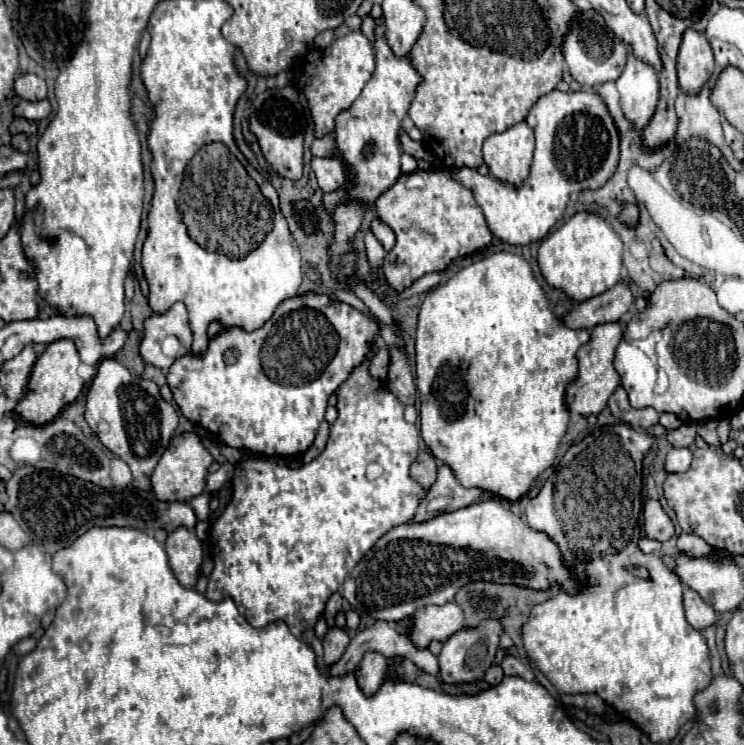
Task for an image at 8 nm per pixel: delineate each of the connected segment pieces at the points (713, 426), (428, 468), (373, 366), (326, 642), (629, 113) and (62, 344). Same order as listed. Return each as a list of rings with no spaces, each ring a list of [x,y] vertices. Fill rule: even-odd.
[[[703,420],[703,422],[699,422],[699,436],[711,446],[719,446],[717,420]]]
[[[423,450],[411,468],[413,468],[411,478],[417,480],[425,490],[429,490],[431,484],[435,482],[435,458],[427,454],[427,450]]]
[[[379,346],[379,350],[375,352],[375,356],[371,358],[369,374],[373,378],[377,378],[377,380],[385,380],[387,366],[389,366],[389,348],[387,346]]]
[[[337,626],[329,628],[327,634],[323,636],[323,648],[325,648],[323,660],[325,660],[325,664],[327,666],[335,664],[341,658],[341,654],[345,652],[347,644],[349,644],[349,634],[343,628],[337,628]]]
[[[633,54],[627,56],[627,66],[617,78],[619,106],[633,128],[645,128],[655,114],[659,100],[659,78],[655,70]]]
[[[57,340],[51,342],[45,352],[37,358],[37,362],[33,364],[33,372],[29,374],[29,384],[25,390],[25,396],[15,404],[13,412],[29,424],[45,424],[51,422],[57,414],[61,414],[61,410],[75,402],[77,396],[81,394],[85,382],[83,378],[77,374],[77,366],[79,366],[79,352],[75,348],[75,344],[71,340]]]

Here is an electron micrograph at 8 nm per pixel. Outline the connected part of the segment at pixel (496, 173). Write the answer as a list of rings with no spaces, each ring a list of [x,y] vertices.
[[[521,122],[501,134],[493,134],[483,144],[483,162],[495,180],[519,188],[529,176],[535,148],[533,130]]]

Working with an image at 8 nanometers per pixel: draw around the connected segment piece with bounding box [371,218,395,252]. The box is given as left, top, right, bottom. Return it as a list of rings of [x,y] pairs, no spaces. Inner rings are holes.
[[[373,218],[373,220],[371,220],[371,230],[373,230],[373,234],[379,238],[379,242],[383,244],[383,248],[385,248],[387,252],[395,246],[395,234],[393,234],[393,230],[391,230],[385,222],[381,222],[379,218]]]

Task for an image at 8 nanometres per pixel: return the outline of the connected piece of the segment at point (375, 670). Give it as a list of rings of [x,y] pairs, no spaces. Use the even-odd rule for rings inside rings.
[[[367,652],[365,658],[361,660],[361,664],[355,668],[361,690],[367,692],[367,694],[373,694],[381,686],[381,682],[385,680],[387,670],[389,668],[387,668],[387,662],[385,662],[383,654]]]

